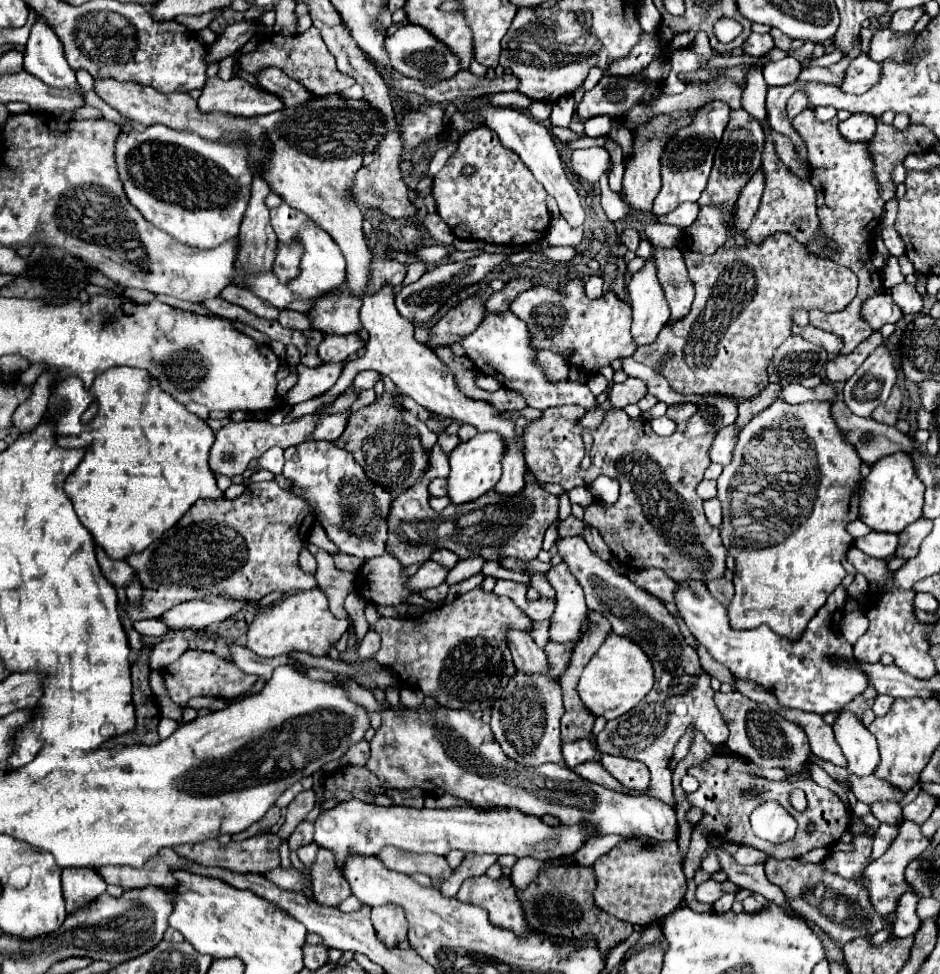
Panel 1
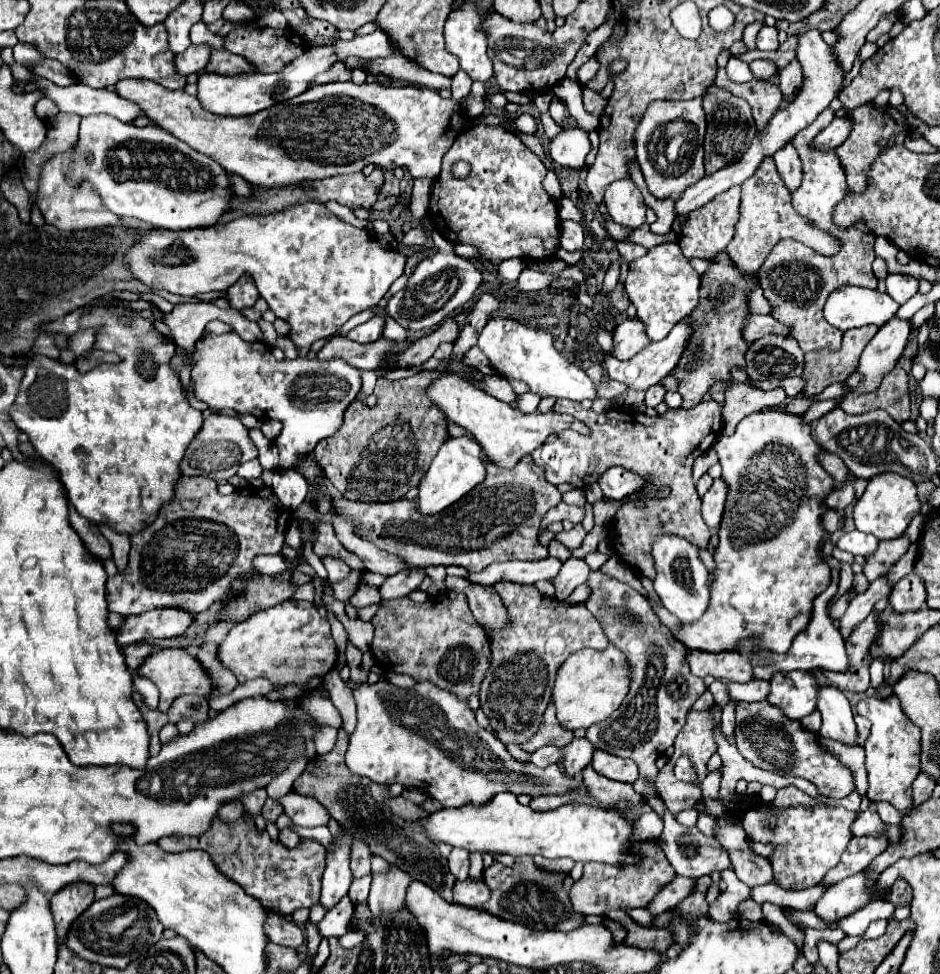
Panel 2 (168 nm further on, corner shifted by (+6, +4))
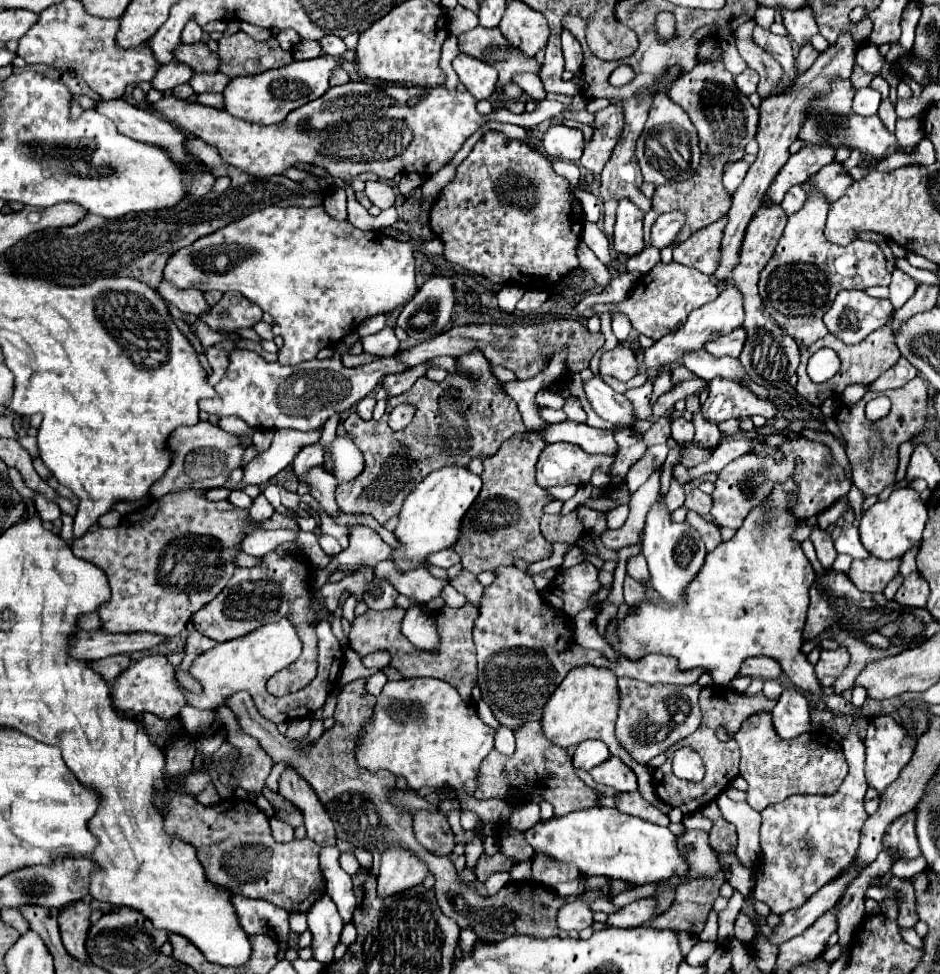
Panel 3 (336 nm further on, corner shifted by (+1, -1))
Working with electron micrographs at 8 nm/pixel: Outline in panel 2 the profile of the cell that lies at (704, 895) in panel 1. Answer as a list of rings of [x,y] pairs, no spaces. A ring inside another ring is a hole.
[[[676,876],[648,906],[648,910],[662,914],[666,910],[676,908],[686,896],[690,896],[690,892],[694,892],[696,888],[696,880],[686,880],[686,876]]]

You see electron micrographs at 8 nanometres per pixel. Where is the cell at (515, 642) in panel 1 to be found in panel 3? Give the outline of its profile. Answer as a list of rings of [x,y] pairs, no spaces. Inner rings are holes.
[[[461,569],[461,573],[457,577],[453,577],[449,581],[461,595],[467,597],[469,603],[473,603],[475,607],[481,605],[481,595],[483,595],[483,587],[479,585],[477,577],[473,573],[469,573],[467,569]]]

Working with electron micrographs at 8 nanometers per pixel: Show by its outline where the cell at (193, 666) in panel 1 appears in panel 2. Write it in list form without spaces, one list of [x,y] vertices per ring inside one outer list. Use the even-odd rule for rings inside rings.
[[[166,648],[166,650],[158,650],[156,654],[152,654],[140,668],[140,674],[148,676],[160,690],[160,712],[166,712],[170,708],[170,704],[182,696],[182,694],[196,694],[196,696],[208,696],[212,690],[212,682],[206,676],[206,672],[202,672],[202,664],[198,664],[198,658],[190,656],[184,648]]]

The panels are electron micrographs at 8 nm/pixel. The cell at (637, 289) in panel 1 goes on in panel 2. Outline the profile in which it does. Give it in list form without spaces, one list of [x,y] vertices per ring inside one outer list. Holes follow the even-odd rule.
[[[636,316],[626,318],[614,330],[614,350],[612,350],[612,354],[618,360],[630,360],[642,348],[646,348],[648,342],[650,342],[650,338],[646,338],[646,330],[642,328],[642,320],[638,320]]]

